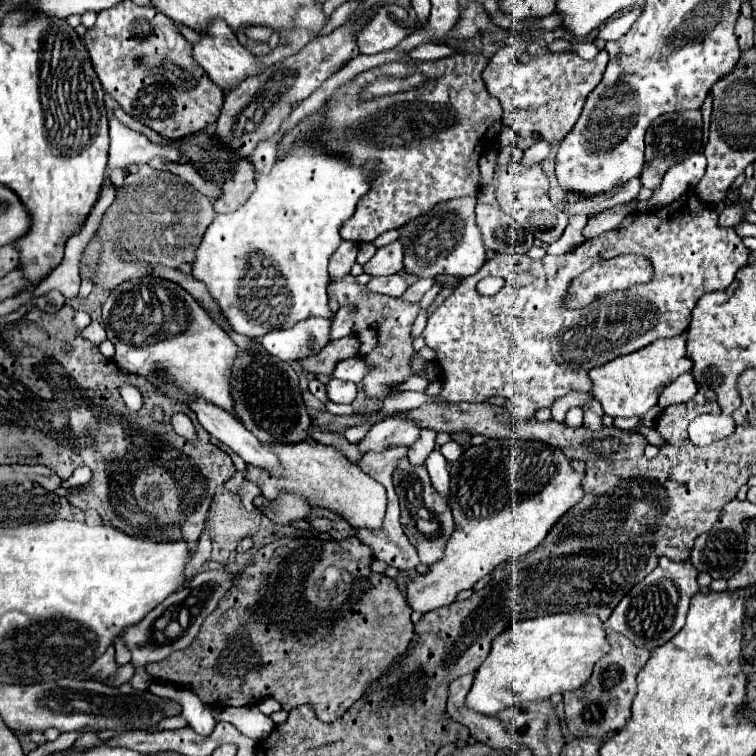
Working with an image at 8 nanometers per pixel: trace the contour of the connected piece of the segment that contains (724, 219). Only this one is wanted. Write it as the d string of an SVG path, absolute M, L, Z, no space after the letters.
M742 203L724 205L724 209L720 211L720 219L718 219L718 223L720 223L720 225L726 225L726 227L744 223L744 213L746 213L746 207L744 207Z

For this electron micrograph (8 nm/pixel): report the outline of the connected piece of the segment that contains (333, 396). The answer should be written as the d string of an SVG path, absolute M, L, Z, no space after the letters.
M330 379L330 383L326 385L326 393L328 399L334 403L346 403L350 405L356 399L356 383L350 381L340 381L340 379Z

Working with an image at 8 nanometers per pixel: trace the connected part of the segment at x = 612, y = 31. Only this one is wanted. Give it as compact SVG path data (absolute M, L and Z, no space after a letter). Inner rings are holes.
M640 7L632 9L630 13L626 13L626 15L620 17L620 19L612 19L612 21L606 23L606 27L600 31L600 37L606 39L606 41L620 39L620 37L632 27L632 23L634 23L638 17L640 17Z

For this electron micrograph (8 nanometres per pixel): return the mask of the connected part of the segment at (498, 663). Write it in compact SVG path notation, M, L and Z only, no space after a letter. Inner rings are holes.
M558 613L518 621L494 639L490 655L476 671L474 685L466 697L466 707L496 717L506 707L524 701L576 691L590 679L594 663L608 651L604 623L598 617L586 613Z

